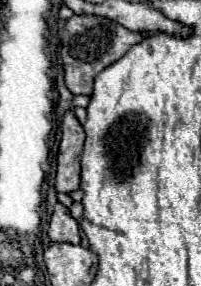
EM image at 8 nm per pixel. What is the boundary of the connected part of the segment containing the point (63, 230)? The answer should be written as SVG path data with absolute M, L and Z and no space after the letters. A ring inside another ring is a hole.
M55 204L47 236L51 242L69 242L69 244L80 244L81 234L78 221L69 216L69 210L63 204Z

